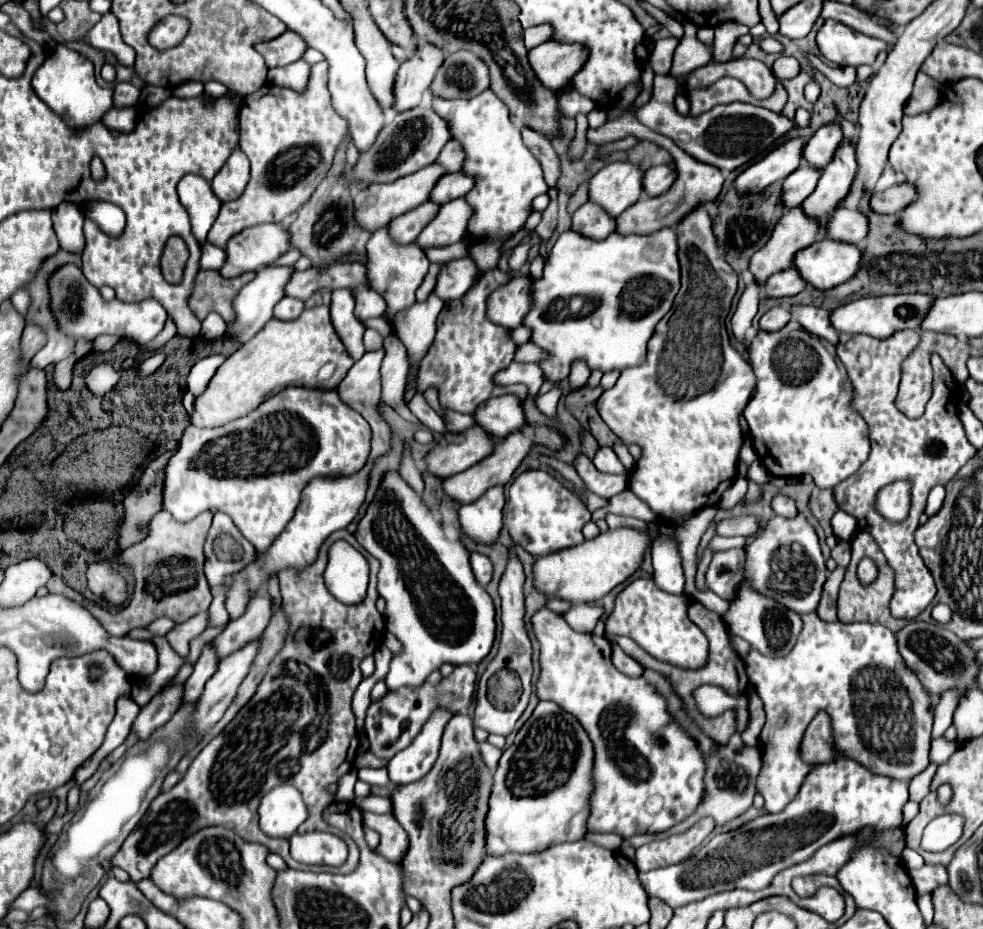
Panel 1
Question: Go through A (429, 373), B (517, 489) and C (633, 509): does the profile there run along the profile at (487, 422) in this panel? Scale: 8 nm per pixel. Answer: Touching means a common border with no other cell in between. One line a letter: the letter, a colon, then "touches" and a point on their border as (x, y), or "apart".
A: touches (494, 397)
B: apart
C: apart

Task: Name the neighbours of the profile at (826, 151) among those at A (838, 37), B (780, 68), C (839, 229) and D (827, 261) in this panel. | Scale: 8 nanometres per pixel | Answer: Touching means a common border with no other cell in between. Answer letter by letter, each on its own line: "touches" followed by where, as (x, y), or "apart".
A: apart
B: apart
C: apart
D: apart

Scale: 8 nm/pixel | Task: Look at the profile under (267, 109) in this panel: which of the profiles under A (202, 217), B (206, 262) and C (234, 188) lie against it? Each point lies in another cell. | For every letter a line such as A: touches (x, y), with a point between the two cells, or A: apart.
A: touches (213, 222)
B: touches (215, 245)
C: touches (248, 177)

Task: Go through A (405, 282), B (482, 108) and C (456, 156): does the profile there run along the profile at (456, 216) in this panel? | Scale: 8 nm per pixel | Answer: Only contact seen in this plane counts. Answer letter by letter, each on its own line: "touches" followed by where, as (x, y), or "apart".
A: touches (418, 245)
B: touches (469, 216)
C: apart

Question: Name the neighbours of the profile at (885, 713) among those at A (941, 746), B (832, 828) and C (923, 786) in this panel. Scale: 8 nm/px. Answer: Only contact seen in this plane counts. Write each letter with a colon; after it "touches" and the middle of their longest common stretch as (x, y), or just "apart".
A: touches (928, 752)
B: touches (871, 770)
C: touches (919, 772)

